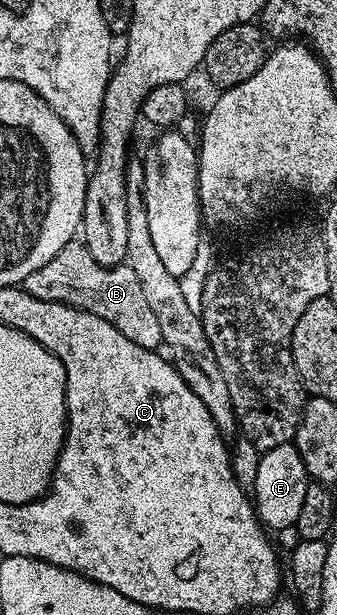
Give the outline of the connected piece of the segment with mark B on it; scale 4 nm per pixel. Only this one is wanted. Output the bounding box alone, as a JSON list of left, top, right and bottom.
[24,239,162,349]

